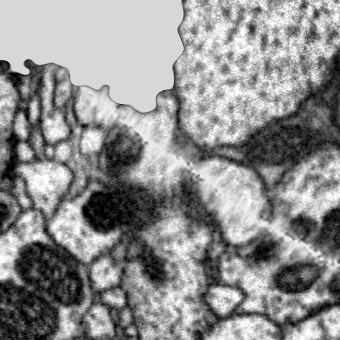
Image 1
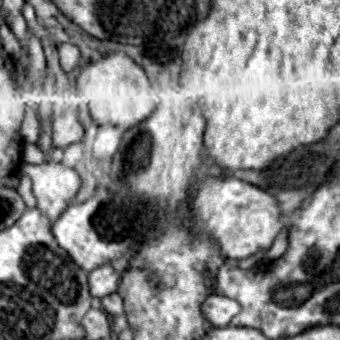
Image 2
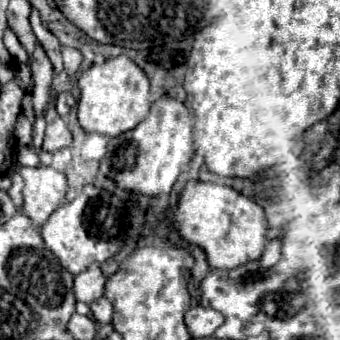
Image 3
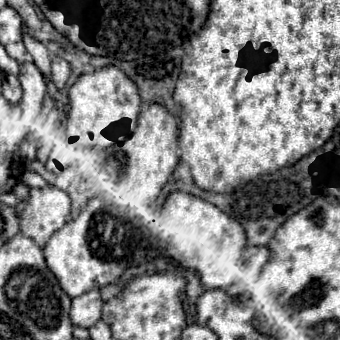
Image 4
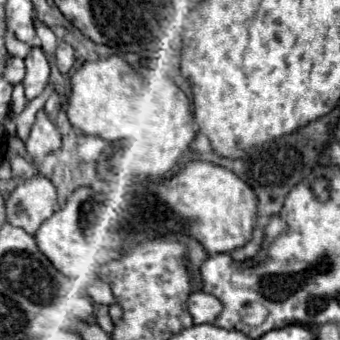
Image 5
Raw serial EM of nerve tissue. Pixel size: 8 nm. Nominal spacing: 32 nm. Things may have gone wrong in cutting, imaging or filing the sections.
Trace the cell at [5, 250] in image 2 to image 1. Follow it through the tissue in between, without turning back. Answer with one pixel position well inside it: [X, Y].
[19, 292]

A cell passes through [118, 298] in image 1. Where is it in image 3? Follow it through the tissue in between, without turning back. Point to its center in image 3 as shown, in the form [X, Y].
[101, 309]

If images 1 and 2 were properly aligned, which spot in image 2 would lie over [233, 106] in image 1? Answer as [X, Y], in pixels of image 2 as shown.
[260, 130]

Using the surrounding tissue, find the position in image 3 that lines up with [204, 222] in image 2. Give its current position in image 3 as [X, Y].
[195, 227]

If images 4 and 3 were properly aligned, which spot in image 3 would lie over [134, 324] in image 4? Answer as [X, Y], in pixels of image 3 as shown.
[136, 302]

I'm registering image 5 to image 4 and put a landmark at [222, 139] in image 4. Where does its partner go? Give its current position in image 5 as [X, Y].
[237, 111]

